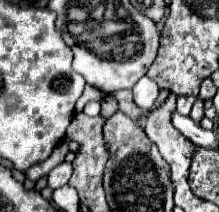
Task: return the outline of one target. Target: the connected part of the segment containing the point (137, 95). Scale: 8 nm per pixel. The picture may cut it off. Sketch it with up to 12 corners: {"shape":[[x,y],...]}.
{"shape":[[152,78],[136,82],[134,102],[140,110],[150,112],[160,88]]}

